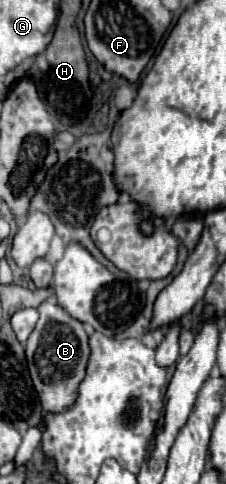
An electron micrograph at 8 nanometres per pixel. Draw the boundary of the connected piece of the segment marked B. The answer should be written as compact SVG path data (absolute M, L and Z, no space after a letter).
M43 302L39 308L39 322L25 344L27 366L33 386L39 394L45 412L65 412L75 398L81 380L85 378L85 368L89 362L89 336L85 326L71 318L61 306Z

